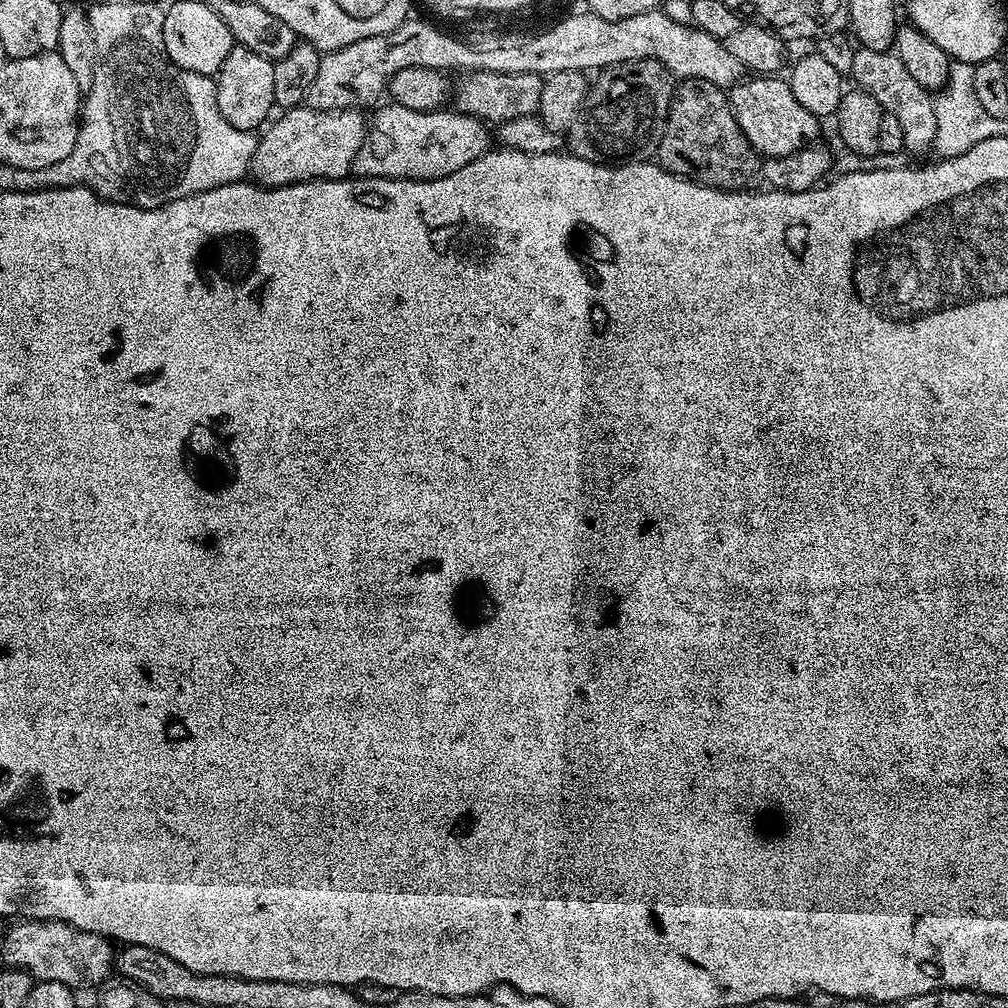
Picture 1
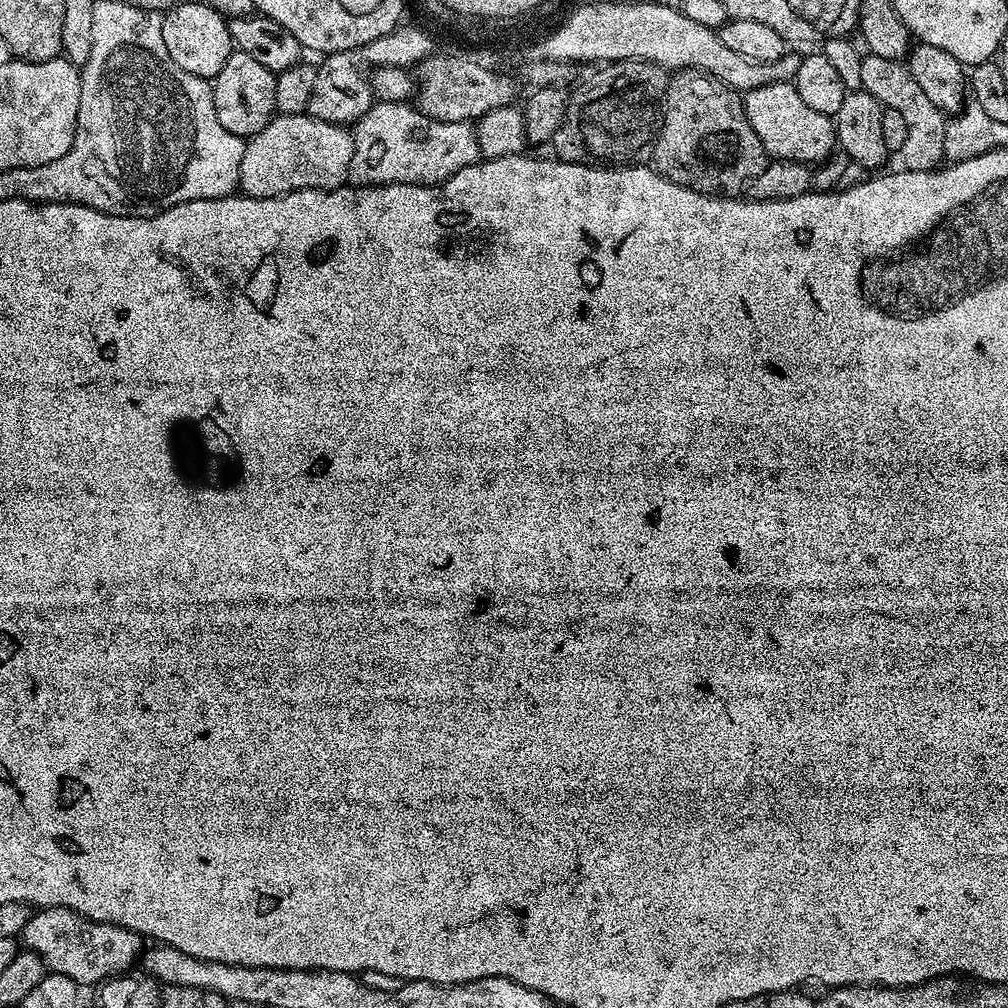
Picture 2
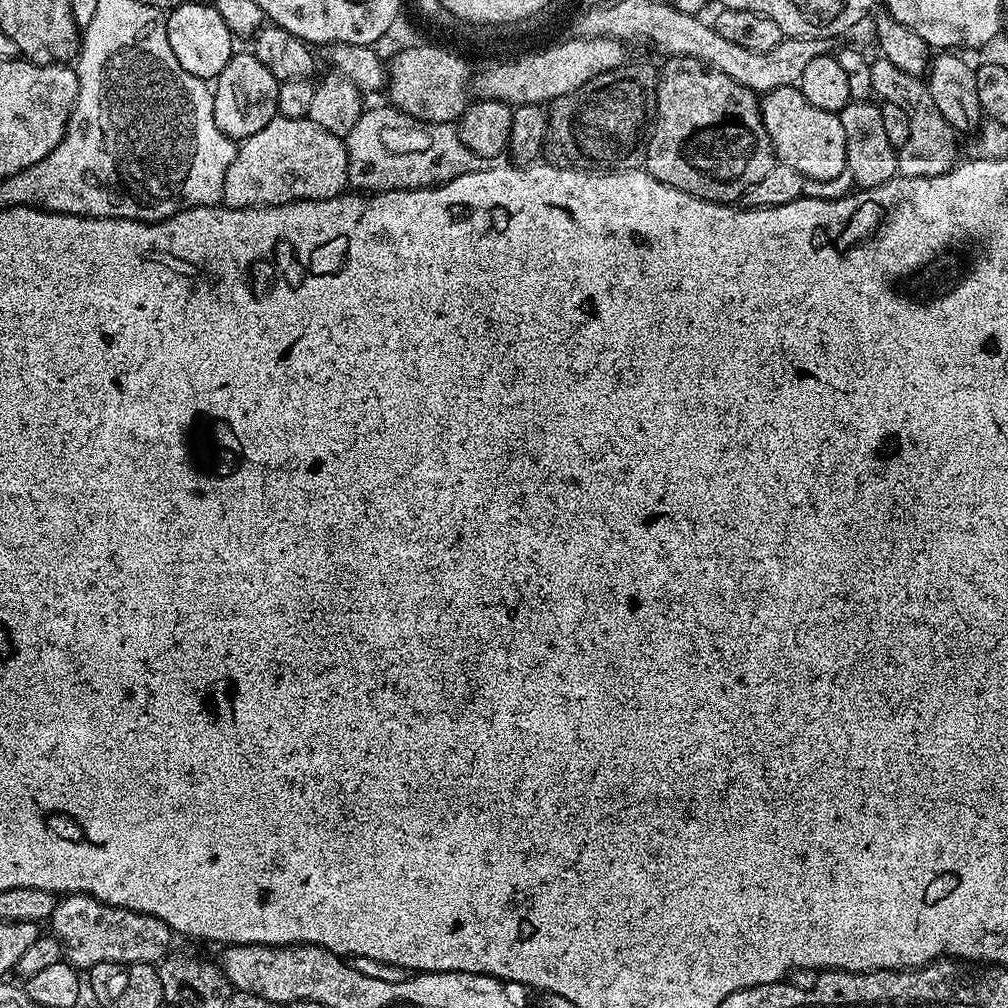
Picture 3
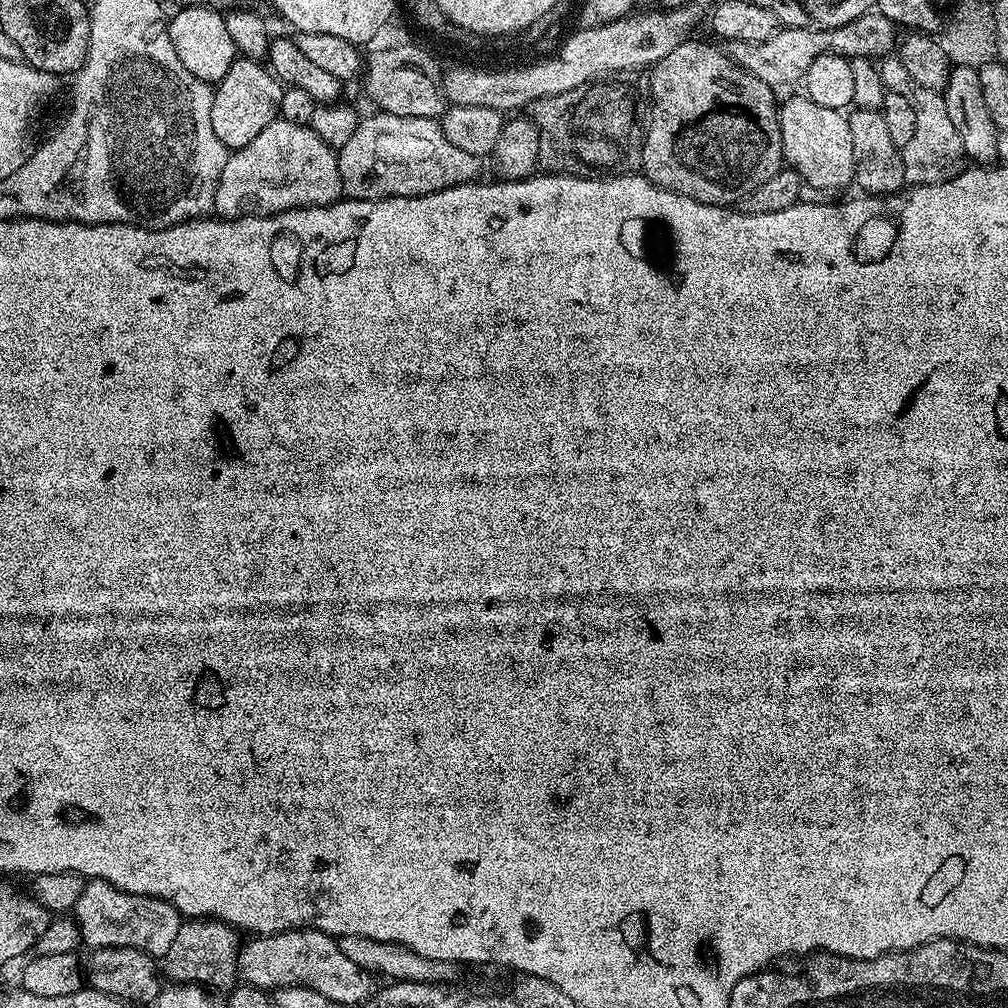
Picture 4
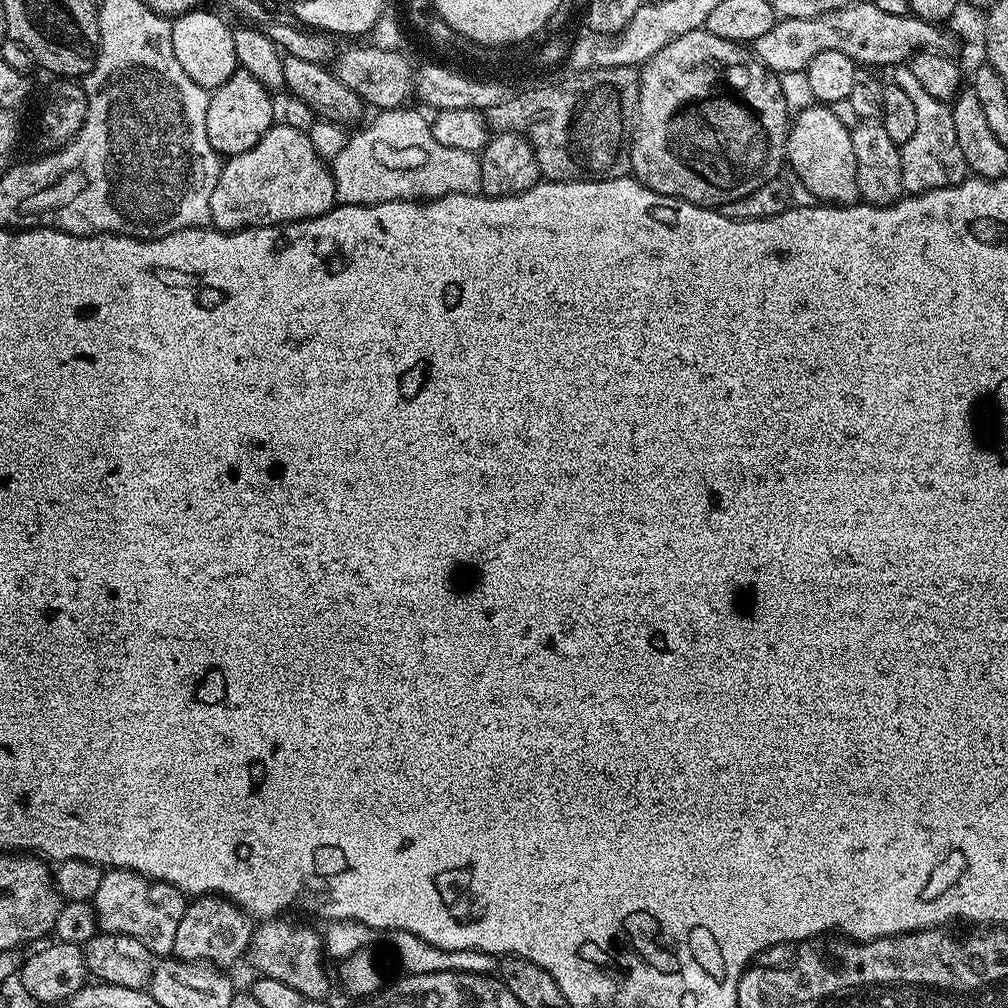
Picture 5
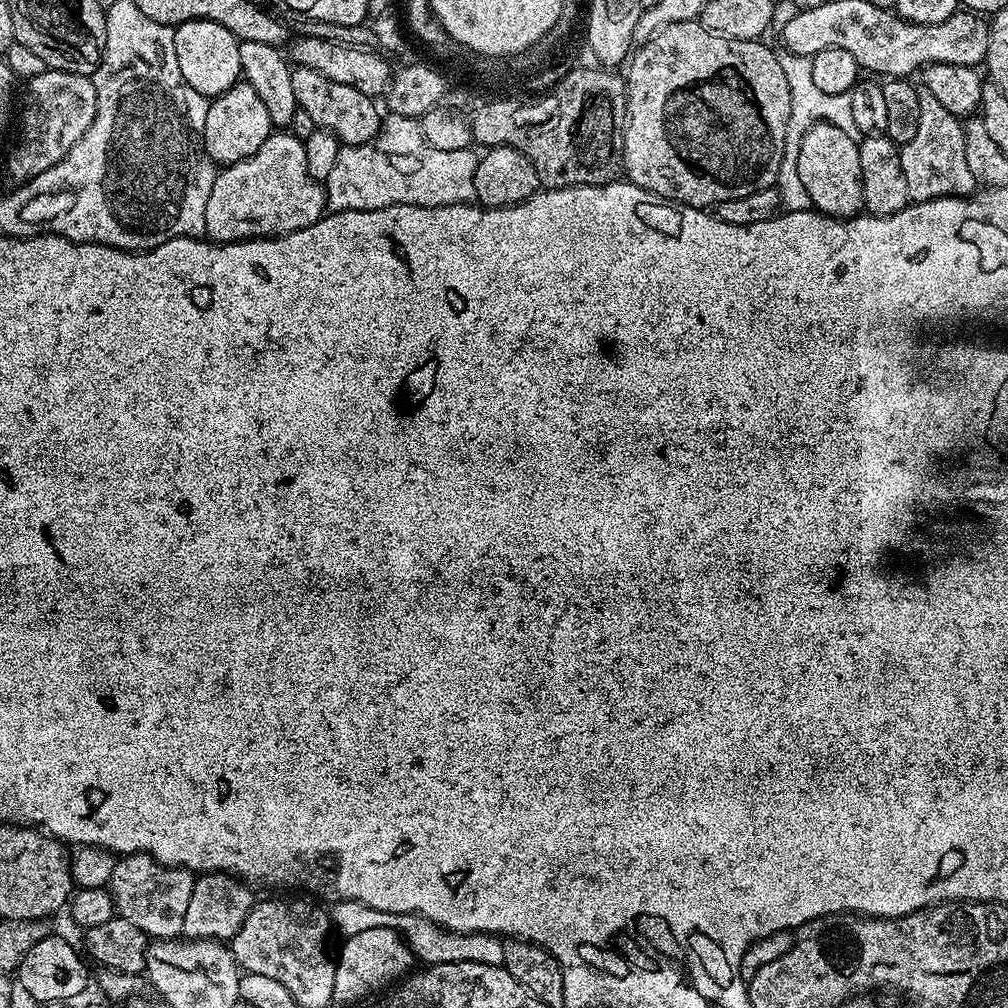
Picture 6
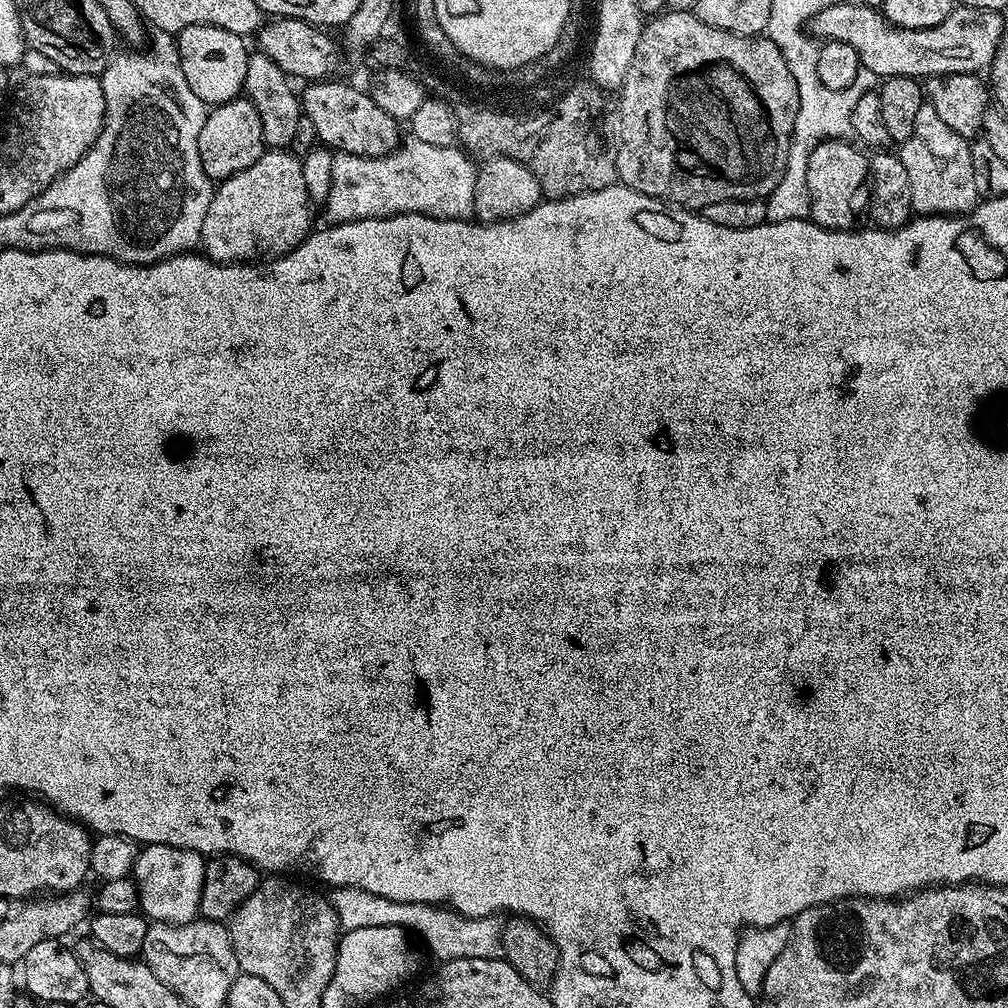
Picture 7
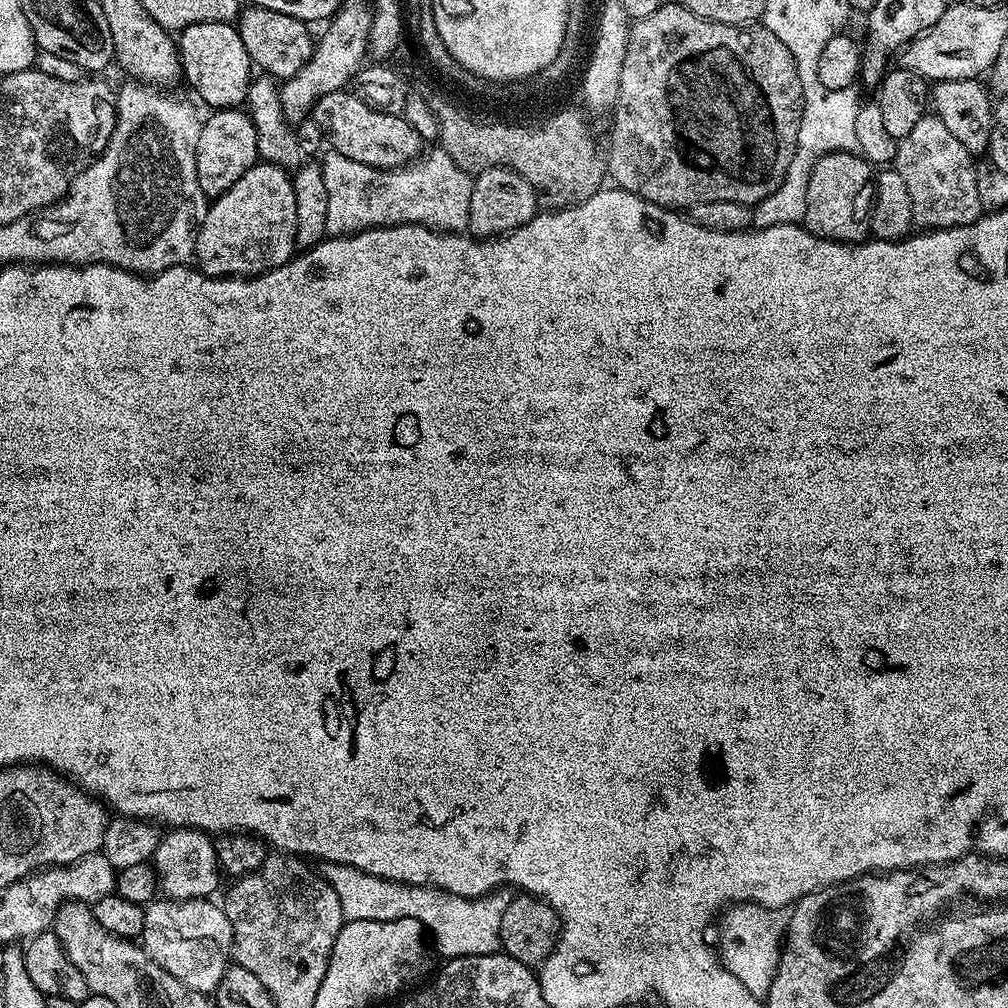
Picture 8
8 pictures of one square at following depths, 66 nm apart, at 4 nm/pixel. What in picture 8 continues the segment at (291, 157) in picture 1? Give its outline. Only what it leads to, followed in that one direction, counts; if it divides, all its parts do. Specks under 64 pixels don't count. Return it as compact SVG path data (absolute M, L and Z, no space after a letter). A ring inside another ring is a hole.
M258 162L230 186L222 195L209 203L208 213L196 235L195 263L206 276L261 276L271 268L287 264L297 251L296 202L289 169Z

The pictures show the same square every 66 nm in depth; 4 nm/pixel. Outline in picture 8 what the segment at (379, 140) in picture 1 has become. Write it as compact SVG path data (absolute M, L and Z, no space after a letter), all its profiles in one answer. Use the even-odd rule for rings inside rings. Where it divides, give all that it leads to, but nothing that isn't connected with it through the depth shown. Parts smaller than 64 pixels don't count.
M436 146L428 157L417 158L411 164L403 168L372 168L368 164L362 162L354 162L354 158L346 158L346 154L338 154L337 152L328 150L323 153L322 159L319 161L322 166L322 178L326 180L326 194L328 201L326 202L326 230L328 236L347 236L353 232L363 232L365 228L379 228L390 224L424 224L428 228L435 228L438 232L459 232L463 233L468 227L468 219L470 218L470 190L472 189L473 177L462 171L454 162L454 158L450 158L450 154L446 154L443 148Z

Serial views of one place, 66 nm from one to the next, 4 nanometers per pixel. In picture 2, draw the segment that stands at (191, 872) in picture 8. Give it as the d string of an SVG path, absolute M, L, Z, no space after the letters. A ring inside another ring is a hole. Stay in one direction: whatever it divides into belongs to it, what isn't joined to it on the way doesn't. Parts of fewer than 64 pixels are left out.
M41 908L33 911L32 917L20 932L19 939L22 944L24 940L23 947L27 951L38 954L38 958L42 958L48 972L66 974L66 978L81 986L87 984L96 986L113 976L127 973L131 969L128 967L131 964L135 965L142 955L142 937L139 932L117 924L99 924L96 920L87 920L85 916L69 908Z

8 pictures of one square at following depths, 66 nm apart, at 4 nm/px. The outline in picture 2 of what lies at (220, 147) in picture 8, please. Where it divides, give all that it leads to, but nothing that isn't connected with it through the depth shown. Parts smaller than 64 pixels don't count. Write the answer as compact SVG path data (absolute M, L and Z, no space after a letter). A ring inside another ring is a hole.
M234 50L230 58L226 58L226 66L214 78L211 85L214 98L214 114L218 114L218 122L230 130L230 134L238 134L245 138L257 136L263 128L277 115L274 102L274 86L276 73L266 70L262 62L250 58L250 54Z

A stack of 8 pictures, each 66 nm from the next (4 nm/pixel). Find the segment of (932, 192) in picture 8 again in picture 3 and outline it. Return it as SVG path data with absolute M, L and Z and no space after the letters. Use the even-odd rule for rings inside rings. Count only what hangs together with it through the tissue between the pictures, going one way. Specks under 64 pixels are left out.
M883 58L873 59L871 65L870 84L873 97L902 106L910 118L910 139L906 141L906 146L898 149L899 175L910 178L934 178L938 174L952 171L958 163L956 157L958 134L950 126L950 122L942 118L938 106L934 106L934 98L930 98L927 83L919 76L906 74L906 70L898 70L894 62Z

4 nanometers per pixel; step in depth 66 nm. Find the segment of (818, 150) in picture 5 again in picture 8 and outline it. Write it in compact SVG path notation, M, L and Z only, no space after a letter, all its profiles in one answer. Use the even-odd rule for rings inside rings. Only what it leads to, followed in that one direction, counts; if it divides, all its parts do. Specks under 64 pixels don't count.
M854 152L826 154L818 160L814 170L810 170L803 227L818 238L859 244L870 236L872 198L875 195L874 168L863 156Z

